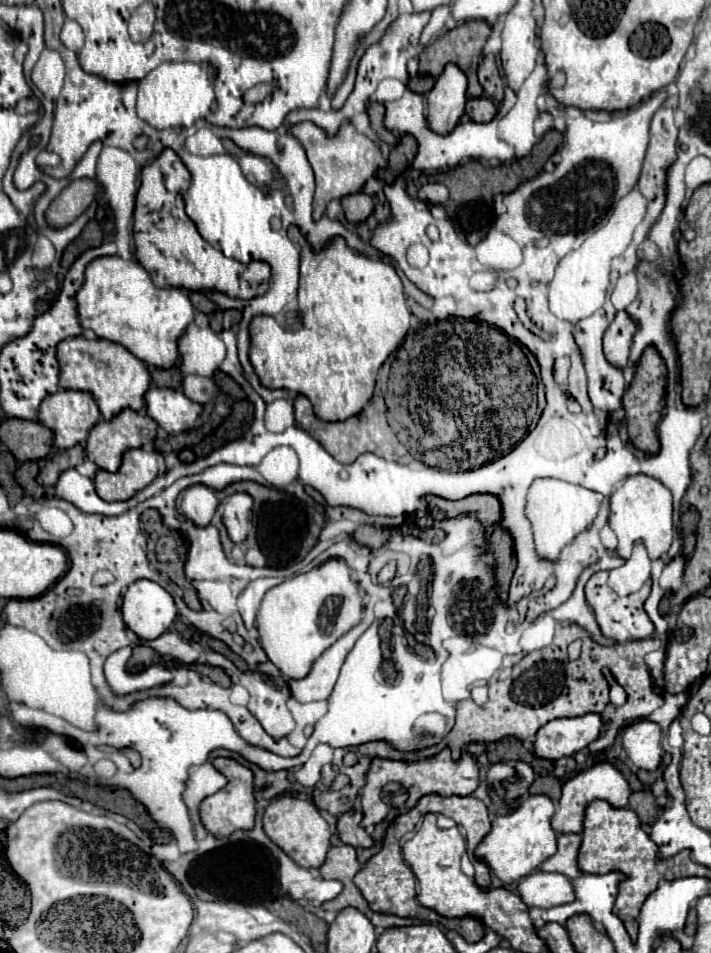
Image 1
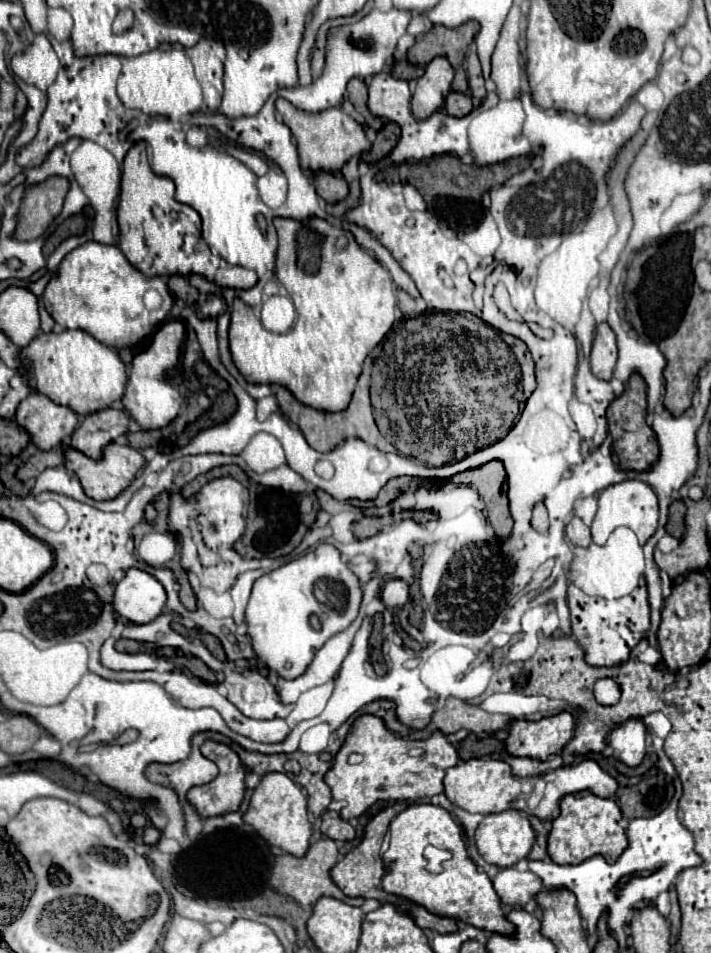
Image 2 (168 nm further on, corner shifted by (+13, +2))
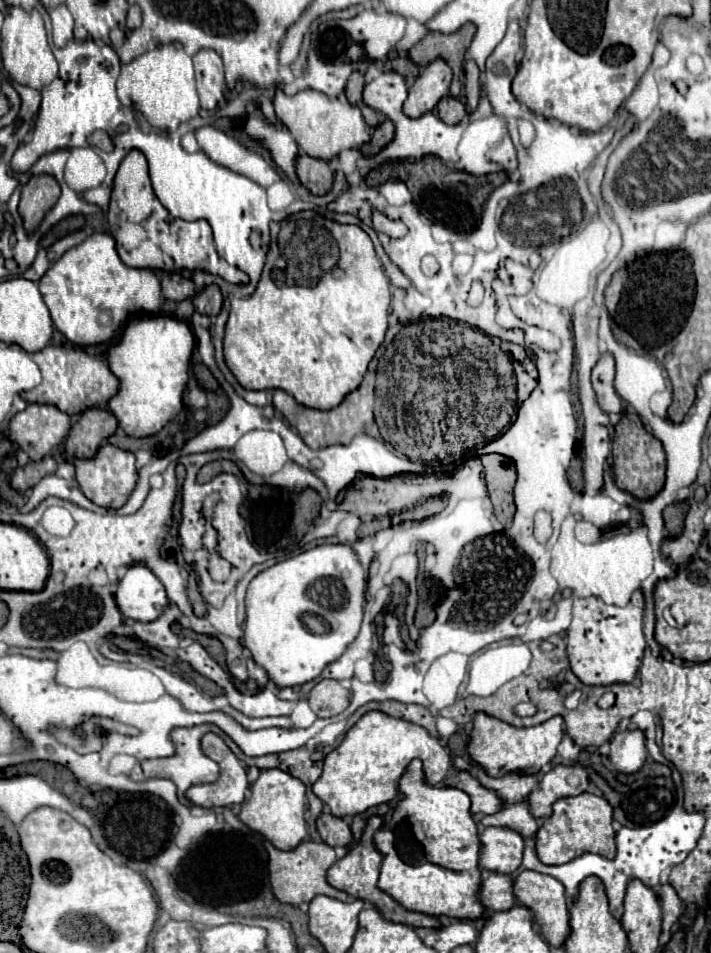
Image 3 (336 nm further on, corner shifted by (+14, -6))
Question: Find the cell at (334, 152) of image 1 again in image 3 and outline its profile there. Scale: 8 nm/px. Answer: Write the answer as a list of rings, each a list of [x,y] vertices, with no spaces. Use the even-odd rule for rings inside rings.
[[[276,89],[274,109],[276,117],[290,129],[306,155],[328,161],[342,149],[358,149],[362,143],[370,141],[370,129],[360,109],[348,101],[340,101],[338,97],[328,97],[314,89],[302,89],[296,95],[286,95],[282,89]]]

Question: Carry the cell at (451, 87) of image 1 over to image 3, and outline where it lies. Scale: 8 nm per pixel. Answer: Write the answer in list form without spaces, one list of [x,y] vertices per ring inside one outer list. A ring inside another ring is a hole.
[[[444,59],[428,63],[408,91],[408,99],[404,101],[404,115],[420,117],[428,111],[434,111],[436,103],[444,95],[448,95],[450,81],[452,81],[452,69]]]

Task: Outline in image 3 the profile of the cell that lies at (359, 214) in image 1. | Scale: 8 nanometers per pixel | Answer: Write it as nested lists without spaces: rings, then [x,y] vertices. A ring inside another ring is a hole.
[[[310,155],[296,157],[296,175],[300,183],[314,195],[324,195],[332,187],[332,171],[326,161]]]

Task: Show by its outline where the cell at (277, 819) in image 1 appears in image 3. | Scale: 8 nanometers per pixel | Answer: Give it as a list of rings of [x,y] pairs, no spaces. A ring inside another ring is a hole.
[[[262,769],[260,777],[250,789],[250,797],[242,803],[238,819],[250,829],[262,833],[276,849],[290,851],[300,841],[306,839],[306,787],[294,775],[282,769]]]

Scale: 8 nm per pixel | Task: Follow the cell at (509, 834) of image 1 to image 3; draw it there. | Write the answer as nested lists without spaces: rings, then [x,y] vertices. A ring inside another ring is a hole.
[[[486,827],[480,835],[480,867],[504,875],[512,875],[520,867],[524,841],[522,837],[506,827]]]

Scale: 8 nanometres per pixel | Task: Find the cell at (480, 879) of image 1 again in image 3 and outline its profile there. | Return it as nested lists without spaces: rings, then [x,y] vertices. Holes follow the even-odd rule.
[[[370,817],[366,823],[366,829],[362,833],[362,839],[342,857],[338,859],[330,869],[328,869],[328,883],[340,891],[346,891],[352,897],[358,897],[362,901],[370,901],[374,907],[380,909],[380,913],[384,915],[384,919],[394,921],[394,923],[406,923],[412,927],[440,927],[440,921],[432,915],[424,915],[424,913],[416,913],[416,911],[408,911],[404,909],[400,903],[396,903],[390,895],[386,895],[384,891],[378,889],[378,873],[380,873],[380,861],[382,855],[376,851],[374,847],[374,833],[382,827],[382,819],[380,817]]]

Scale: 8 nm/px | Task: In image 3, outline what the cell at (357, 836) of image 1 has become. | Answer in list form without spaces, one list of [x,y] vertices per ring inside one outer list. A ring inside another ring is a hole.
[[[322,813],[316,823],[322,841],[328,843],[330,847],[338,847],[338,845],[346,847],[352,841],[352,831],[344,819],[334,817],[330,813]]]

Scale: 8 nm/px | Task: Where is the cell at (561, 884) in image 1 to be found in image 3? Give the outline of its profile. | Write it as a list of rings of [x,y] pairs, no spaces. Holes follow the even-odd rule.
[[[492,873],[488,879],[482,881],[478,899],[484,905],[486,911],[508,911],[514,905],[514,893],[512,893],[512,877]]]

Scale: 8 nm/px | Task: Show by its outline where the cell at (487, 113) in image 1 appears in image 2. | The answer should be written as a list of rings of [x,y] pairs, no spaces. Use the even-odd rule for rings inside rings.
[[[451,91],[451,93],[447,95],[447,99],[445,99],[445,109],[447,109],[447,113],[453,115],[453,117],[465,117],[465,115],[469,115],[469,113],[473,111],[473,101],[471,101],[471,97],[465,95],[465,93],[455,93],[455,91]]]

